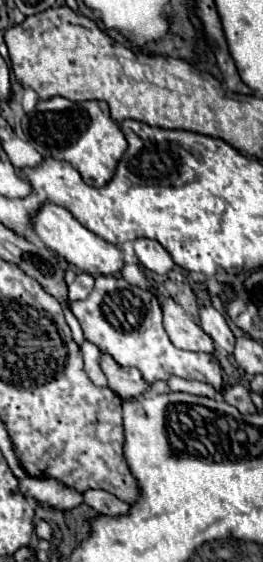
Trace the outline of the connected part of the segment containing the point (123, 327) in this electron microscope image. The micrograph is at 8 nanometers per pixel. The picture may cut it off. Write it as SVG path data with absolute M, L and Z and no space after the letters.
M97 276L93 292L85 300L73 302L71 312L79 320L89 342L111 354L121 366L135 366L145 382L153 384L157 380L167 380L169 376L179 376L207 382L221 392L221 366L217 358L205 352L179 350L171 344L163 328L161 304L153 292L131 286L121 276Z

